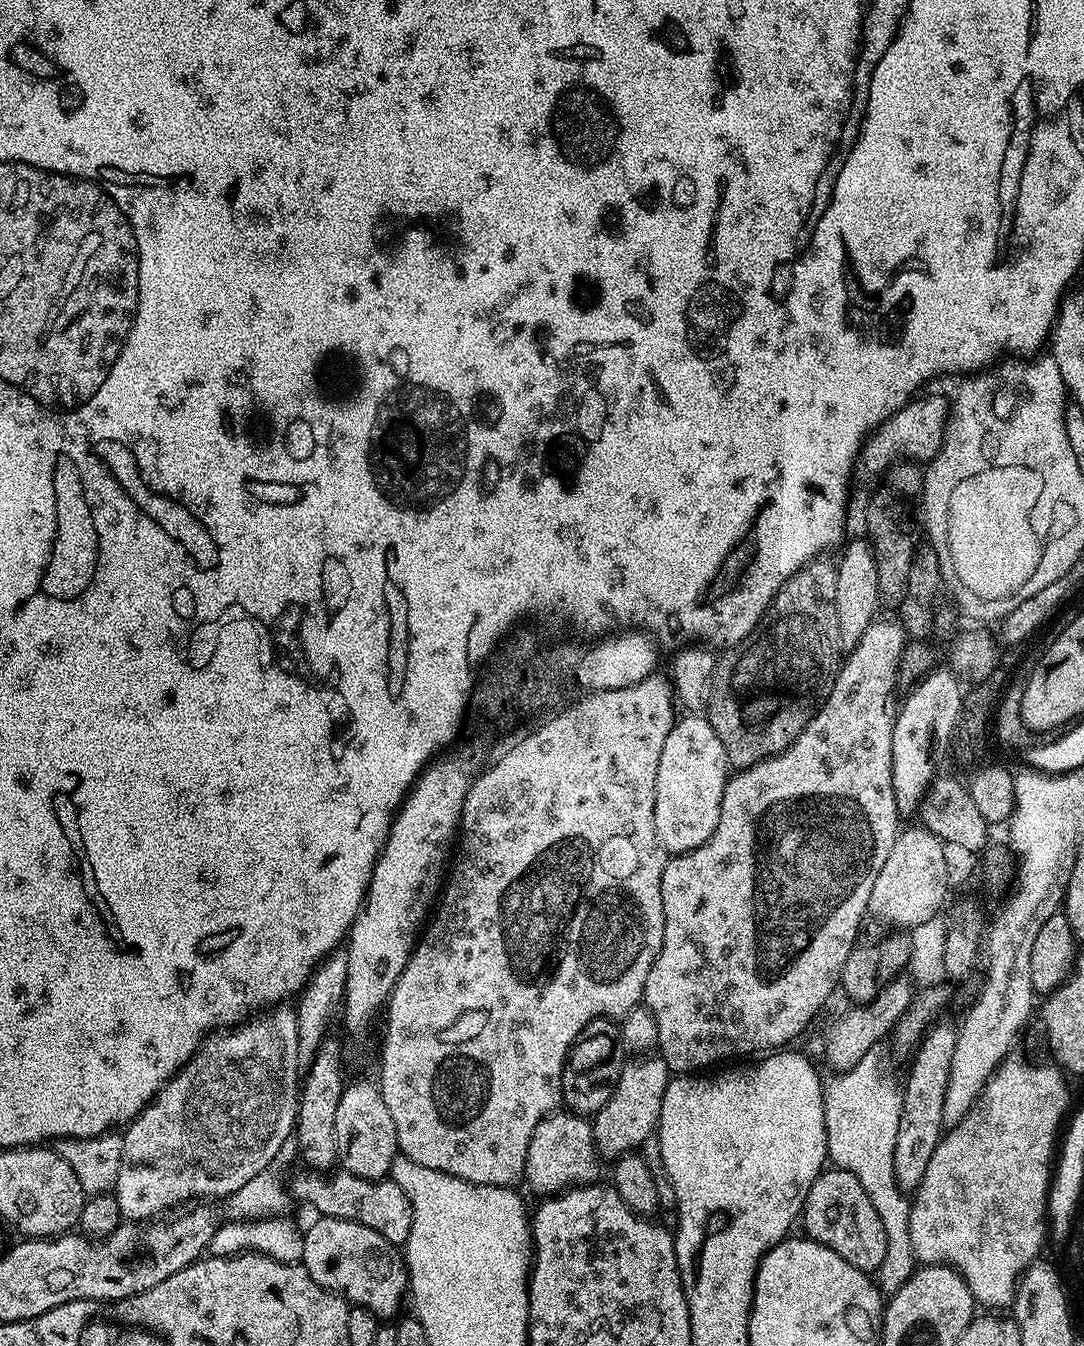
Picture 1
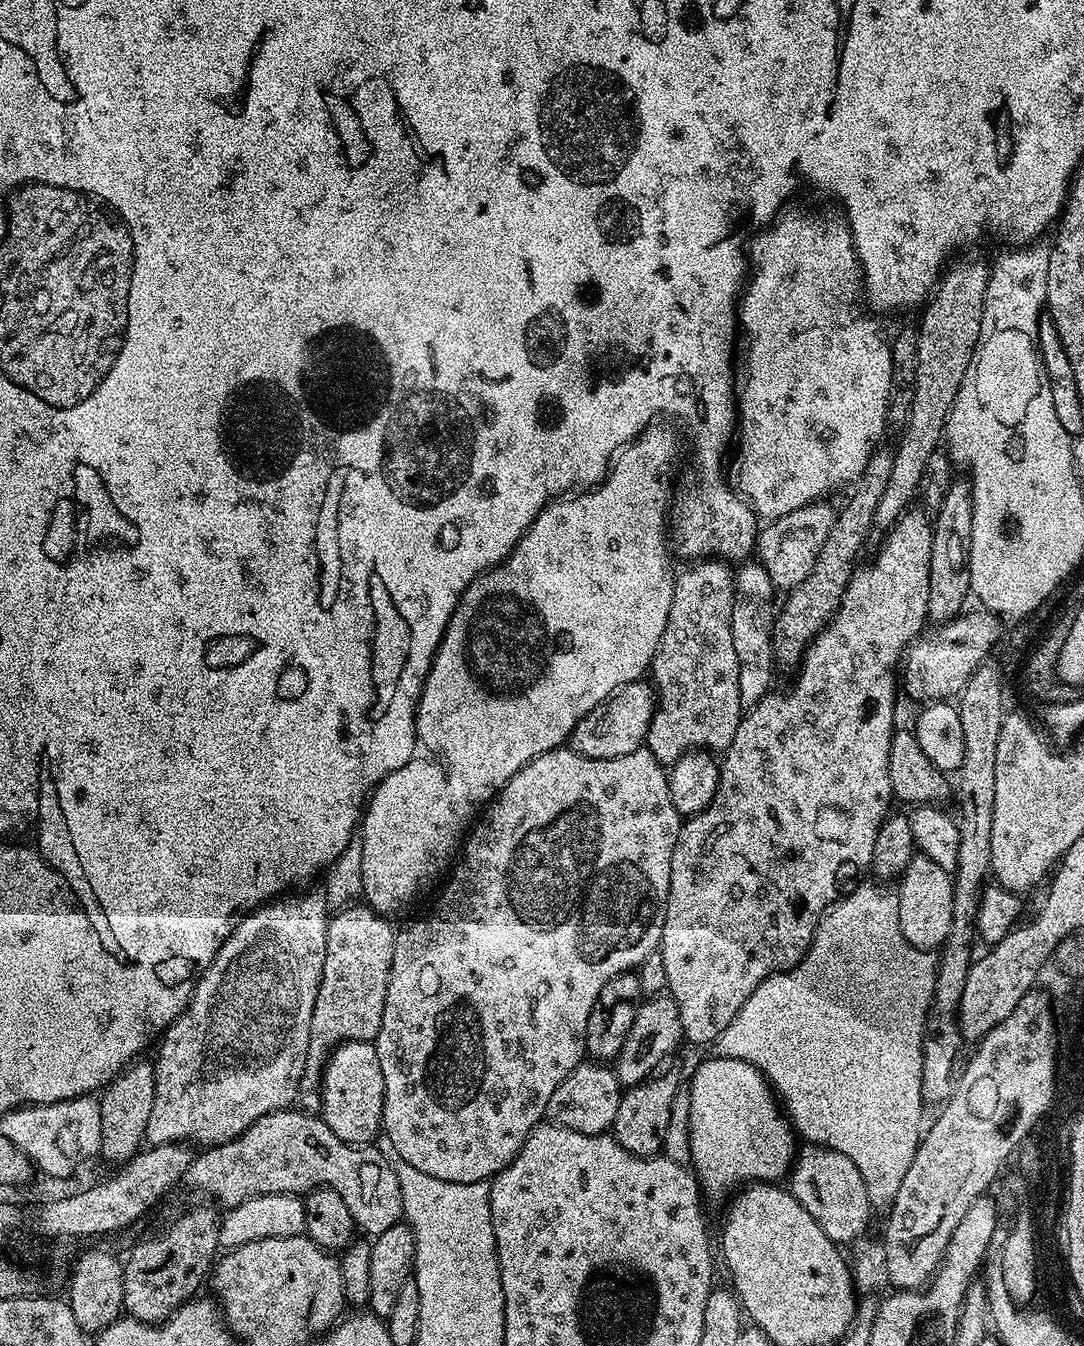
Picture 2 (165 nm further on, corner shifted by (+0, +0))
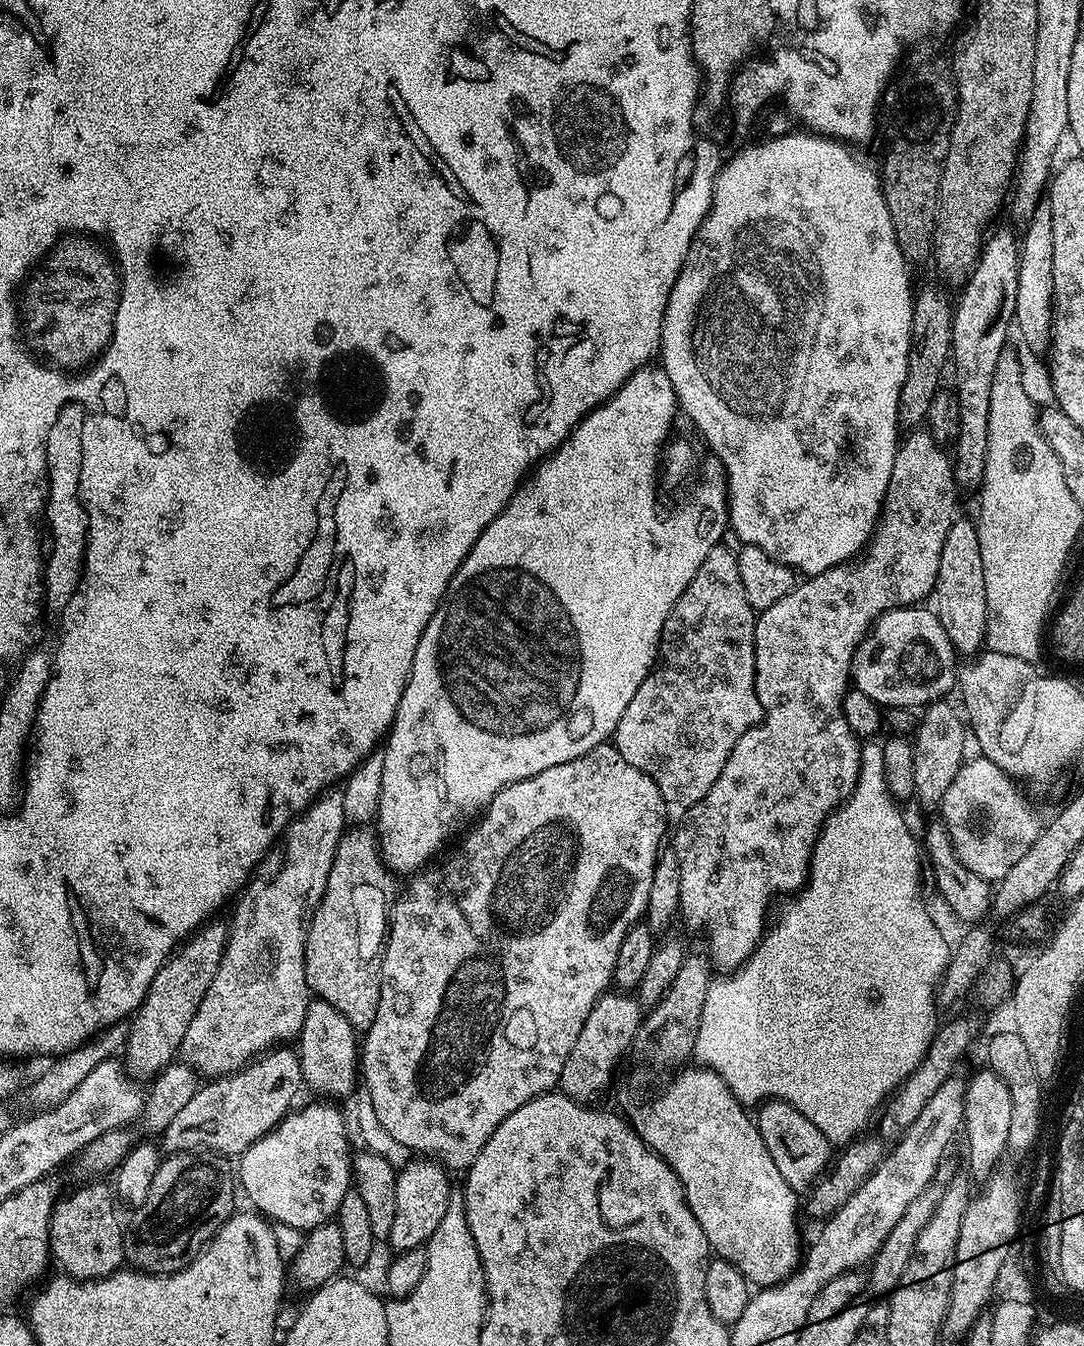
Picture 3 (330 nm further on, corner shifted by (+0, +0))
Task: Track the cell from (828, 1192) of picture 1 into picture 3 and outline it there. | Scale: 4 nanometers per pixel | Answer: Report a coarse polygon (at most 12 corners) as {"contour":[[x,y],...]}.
{"contour":[[784,1100],[755,1109],[756,1129],[782,1178],[807,1193],[834,1146]]}

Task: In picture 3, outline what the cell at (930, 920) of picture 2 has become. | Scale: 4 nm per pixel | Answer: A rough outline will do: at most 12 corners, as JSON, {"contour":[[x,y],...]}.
{"contour":[[948,702],[921,711],[915,799],[904,821],[920,834],[965,759],[968,734]]}

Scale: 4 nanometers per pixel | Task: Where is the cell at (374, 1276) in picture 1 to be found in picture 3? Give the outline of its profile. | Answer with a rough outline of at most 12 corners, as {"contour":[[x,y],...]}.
{"contour":[[293,1110],[238,1158],[257,1213],[311,1230],[352,1184],[344,1116]]}

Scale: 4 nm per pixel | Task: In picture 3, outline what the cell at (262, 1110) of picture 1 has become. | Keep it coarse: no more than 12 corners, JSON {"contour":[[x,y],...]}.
{"contour":[[343,791],[293,816],[235,901],[179,1055],[208,1078],[299,1037]]}

